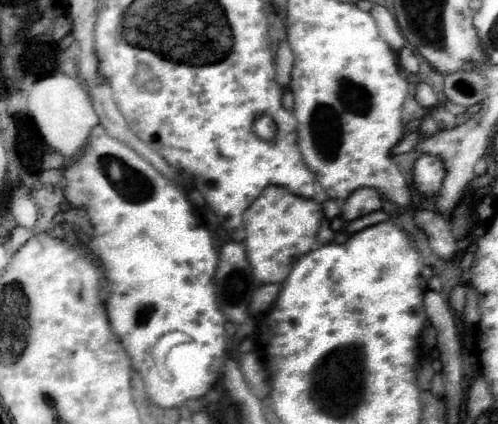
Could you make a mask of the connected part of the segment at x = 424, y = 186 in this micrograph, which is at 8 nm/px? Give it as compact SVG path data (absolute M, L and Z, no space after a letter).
M422 154L414 164L414 182L416 182L416 188L424 194L438 192L444 176L446 176L446 170L442 166L442 160L436 156Z

